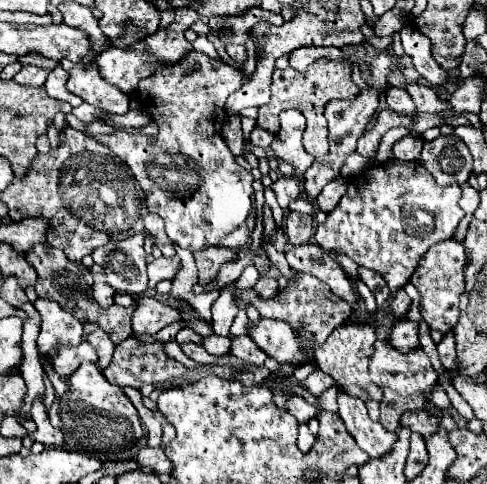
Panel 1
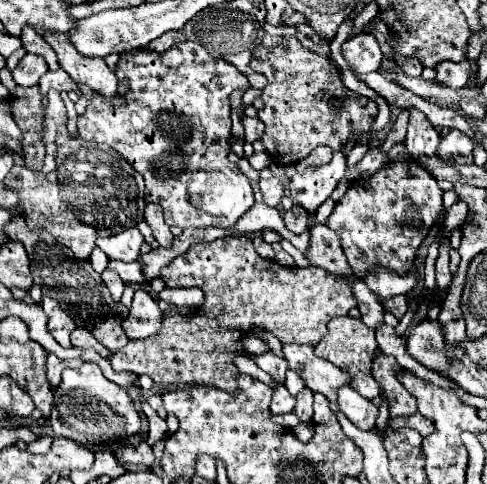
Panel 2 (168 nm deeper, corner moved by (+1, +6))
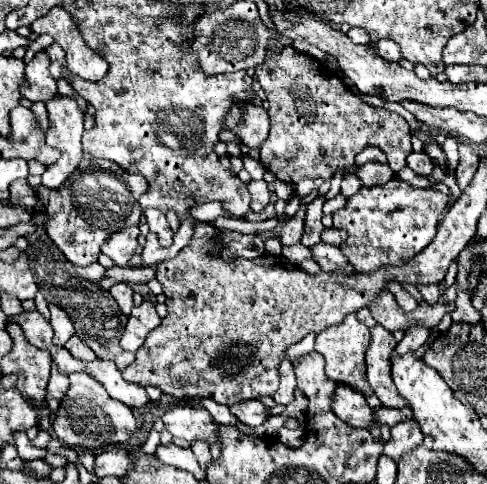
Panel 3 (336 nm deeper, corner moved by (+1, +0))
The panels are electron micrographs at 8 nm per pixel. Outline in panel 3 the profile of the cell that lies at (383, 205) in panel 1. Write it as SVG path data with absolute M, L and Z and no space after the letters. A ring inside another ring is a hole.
M396 176L382 186L362 186L348 198L344 208L332 214L334 228L348 232L340 250L356 272L374 272L380 266L406 264L432 242L448 202L450 196L440 190L418 188Z

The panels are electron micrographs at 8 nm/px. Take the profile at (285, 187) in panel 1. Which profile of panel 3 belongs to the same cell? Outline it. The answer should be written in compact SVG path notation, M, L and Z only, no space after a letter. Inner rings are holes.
M252 180L248 184L248 190L252 192L252 210L262 212L270 204L270 190L264 180Z

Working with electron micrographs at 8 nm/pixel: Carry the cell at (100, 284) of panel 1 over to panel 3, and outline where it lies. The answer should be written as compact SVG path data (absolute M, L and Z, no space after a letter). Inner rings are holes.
M114 284L112 288L110 288L110 294L114 296L114 300L118 302L118 306L120 306L120 310L128 316L130 314L130 310L132 310L132 288L128 286L128 284Z

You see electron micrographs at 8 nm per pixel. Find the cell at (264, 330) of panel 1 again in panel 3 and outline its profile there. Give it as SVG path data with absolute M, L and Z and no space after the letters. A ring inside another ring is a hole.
M338 382L332 394L332 410L340 420L354 428L366 428L370 422L374 422L374 410L370 410L362 392L348 384Z

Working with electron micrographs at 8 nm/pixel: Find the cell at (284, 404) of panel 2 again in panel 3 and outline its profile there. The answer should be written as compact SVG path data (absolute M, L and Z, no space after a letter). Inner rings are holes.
M248 400L244 404L236 404L230 410L240 422L244 422L246 426L252 426L252 428L264 424L270 418L270 408L266 404L262 404L260 400Z

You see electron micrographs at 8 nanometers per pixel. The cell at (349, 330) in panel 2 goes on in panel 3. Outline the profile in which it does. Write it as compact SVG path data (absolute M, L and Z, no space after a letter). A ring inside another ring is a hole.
M346 316L342 324L330 326L324 332L316 336L316 352L320 352L326 360L326 376L336 382L344 382L356 390L360 390L364 396L372 396L372 386L366 380L366 364L364 354L370 346L370 332L368 328L356 320L356 316Z

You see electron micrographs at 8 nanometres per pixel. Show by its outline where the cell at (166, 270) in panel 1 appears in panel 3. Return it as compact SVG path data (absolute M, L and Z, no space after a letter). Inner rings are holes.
M94 262L94 264L90 264L88 268L76 268L76 272L82 276L82 278L86 278L86 280L102 280L104 278L104 268L98 264L98 262Z

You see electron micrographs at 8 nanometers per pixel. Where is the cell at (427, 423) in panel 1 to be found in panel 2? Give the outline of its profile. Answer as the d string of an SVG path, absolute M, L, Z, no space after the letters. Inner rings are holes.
M418 412L412 414L412 416L400 416L400 418L394 418L394 420L390 420L390 426L392 426L394 430L400 428L400 426L408 426L408 428L418 430L422 436L428 436L428 434L430 434L430 420L424 418L424 416L420 416Z

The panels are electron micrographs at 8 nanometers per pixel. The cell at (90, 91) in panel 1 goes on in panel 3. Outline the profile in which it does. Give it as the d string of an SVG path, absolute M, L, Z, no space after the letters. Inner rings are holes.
M52 8L46 16L32 22L30 30L34 34L48 34L62 46L68 70L72 74L88 82L98 82L106 76L108 62L84 44L80 32L76 30L76 24L68 16L68 12L64 12L64 8Z

